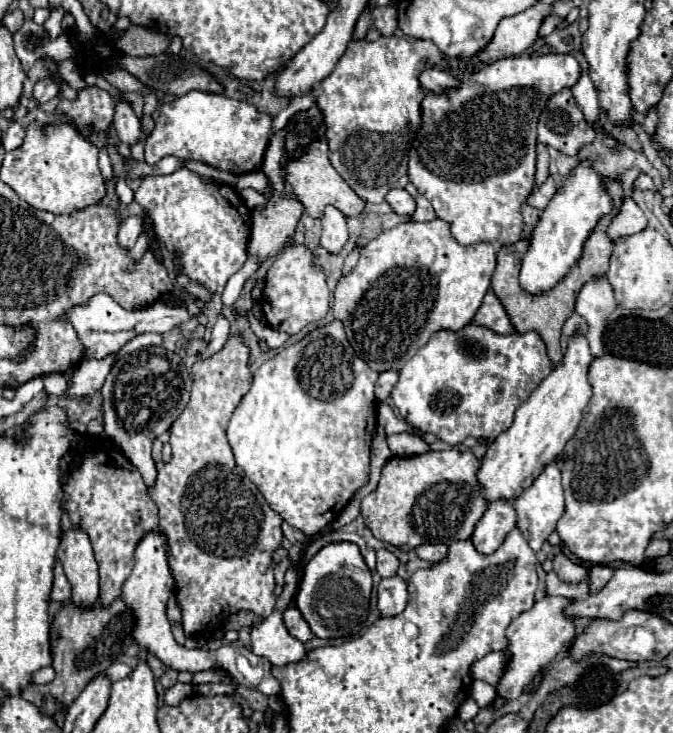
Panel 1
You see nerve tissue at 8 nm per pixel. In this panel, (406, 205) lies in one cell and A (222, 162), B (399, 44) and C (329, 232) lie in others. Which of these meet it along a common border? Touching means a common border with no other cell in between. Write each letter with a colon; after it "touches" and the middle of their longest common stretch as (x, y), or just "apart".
A: apart
B: touches (385, 193)
C: apart

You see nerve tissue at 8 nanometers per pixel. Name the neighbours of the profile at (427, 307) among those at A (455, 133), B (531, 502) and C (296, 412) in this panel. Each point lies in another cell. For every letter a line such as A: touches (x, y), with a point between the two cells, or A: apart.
A: touches (460, 242)
B: apart
C: touches (353, 349)

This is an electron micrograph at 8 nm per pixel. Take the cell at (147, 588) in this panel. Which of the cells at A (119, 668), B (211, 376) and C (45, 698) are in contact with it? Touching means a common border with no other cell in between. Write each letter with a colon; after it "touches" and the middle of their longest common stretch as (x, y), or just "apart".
A: apart
B: touches (172, 576)
C: touches (132, 615)

